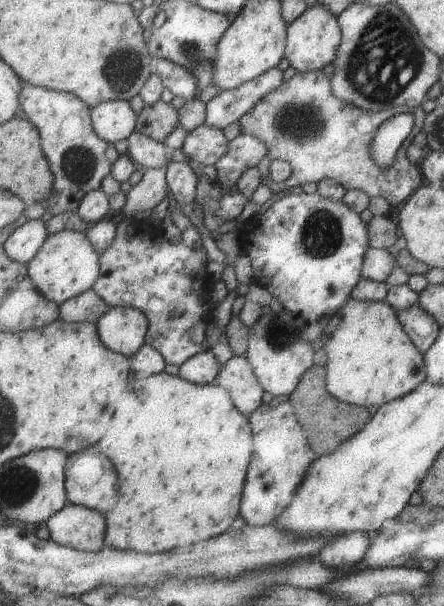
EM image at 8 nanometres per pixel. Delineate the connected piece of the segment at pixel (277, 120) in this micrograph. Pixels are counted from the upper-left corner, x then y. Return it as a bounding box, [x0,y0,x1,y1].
[241,70,425,207]

